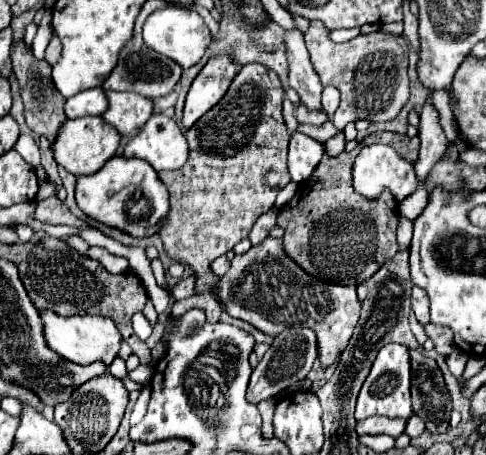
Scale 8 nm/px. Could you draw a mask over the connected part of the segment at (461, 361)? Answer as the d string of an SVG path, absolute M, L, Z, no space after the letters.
M455 348L455 350L445 358L445 362L447 362L449 372L451 372L455 378L459 378L459 376L463 374L463 370L465 370L465 354L463 354L459 348Z

